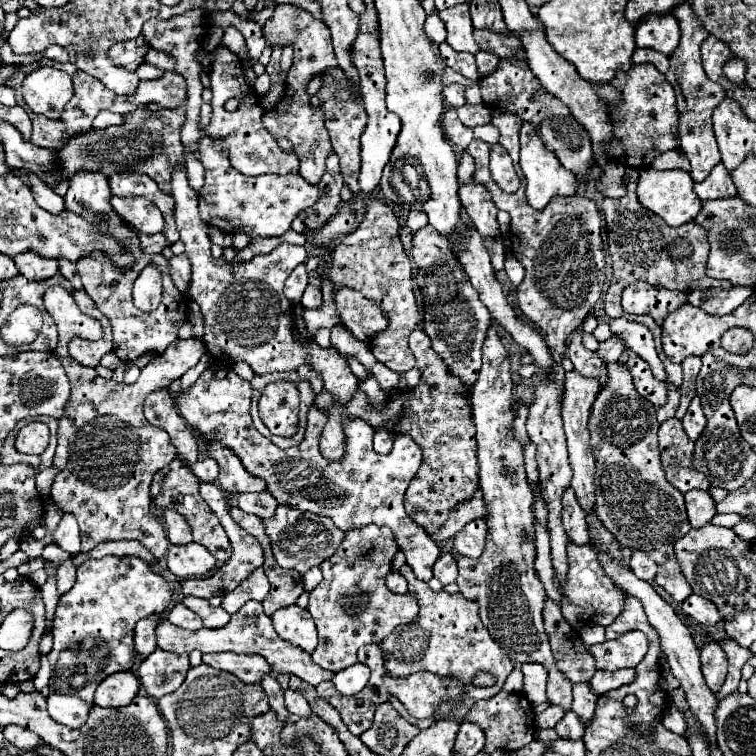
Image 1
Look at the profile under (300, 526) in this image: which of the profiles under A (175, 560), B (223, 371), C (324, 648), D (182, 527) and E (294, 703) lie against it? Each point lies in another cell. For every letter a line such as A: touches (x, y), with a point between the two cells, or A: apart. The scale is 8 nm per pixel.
A: apart
B: touches (314, 514)
C: touches (334, 551)
D: apart
E: apart

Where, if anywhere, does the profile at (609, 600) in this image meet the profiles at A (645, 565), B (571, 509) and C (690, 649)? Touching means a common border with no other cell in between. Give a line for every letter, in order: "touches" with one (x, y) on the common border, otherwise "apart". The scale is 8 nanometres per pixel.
A: apart
B: touches (579, 545)
C: touches (604, 569)

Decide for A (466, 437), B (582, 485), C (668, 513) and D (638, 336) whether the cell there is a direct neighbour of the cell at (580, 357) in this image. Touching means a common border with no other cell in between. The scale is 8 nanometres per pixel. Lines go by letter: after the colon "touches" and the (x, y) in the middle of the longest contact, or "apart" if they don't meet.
A: apart
B: touches (588, 377)
C: touches (607, 378)
D: apart

